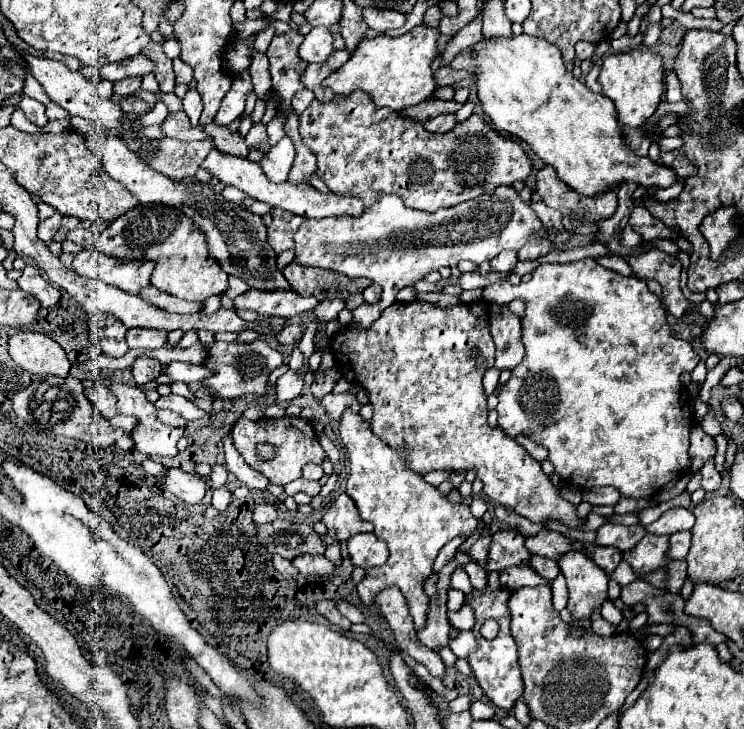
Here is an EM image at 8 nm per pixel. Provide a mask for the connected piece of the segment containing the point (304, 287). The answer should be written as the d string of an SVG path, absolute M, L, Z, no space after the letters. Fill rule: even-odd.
M291 262L283 270L291 288L301 296L319 296L323 298L343 298L347 300L351 294L363 292L371 282L367 278L347 278L331 270L309 268L297 262Z

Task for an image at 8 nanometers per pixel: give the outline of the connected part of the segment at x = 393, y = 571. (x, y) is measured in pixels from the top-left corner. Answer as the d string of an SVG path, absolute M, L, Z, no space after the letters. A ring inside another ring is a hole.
M345 410L339 422L339 434L351 462L347 494L357 504L359 516L375 526L375 536L385 540L389 548L389 560L383 566L365 570L365 578L357 584L357 596L377 616L379 606L375 604L375 596L385 588L397 586L407 600L415 630L423 630L431 604L423 586L433 576L433 562L447 542L457 536L471 536L477 528L477 518L469 512L469 506L451 504L435 486L423 482L423 476L407 470L401 458L371 432L369 422L359 414Z

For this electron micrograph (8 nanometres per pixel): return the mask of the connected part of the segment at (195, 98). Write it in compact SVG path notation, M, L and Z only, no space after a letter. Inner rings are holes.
M190 88L182 100L183 110L188 115L190 123L197 126L203 110L201 97L196 88Z

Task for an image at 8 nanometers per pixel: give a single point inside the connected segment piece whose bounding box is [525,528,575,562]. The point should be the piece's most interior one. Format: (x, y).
(549, 543)

